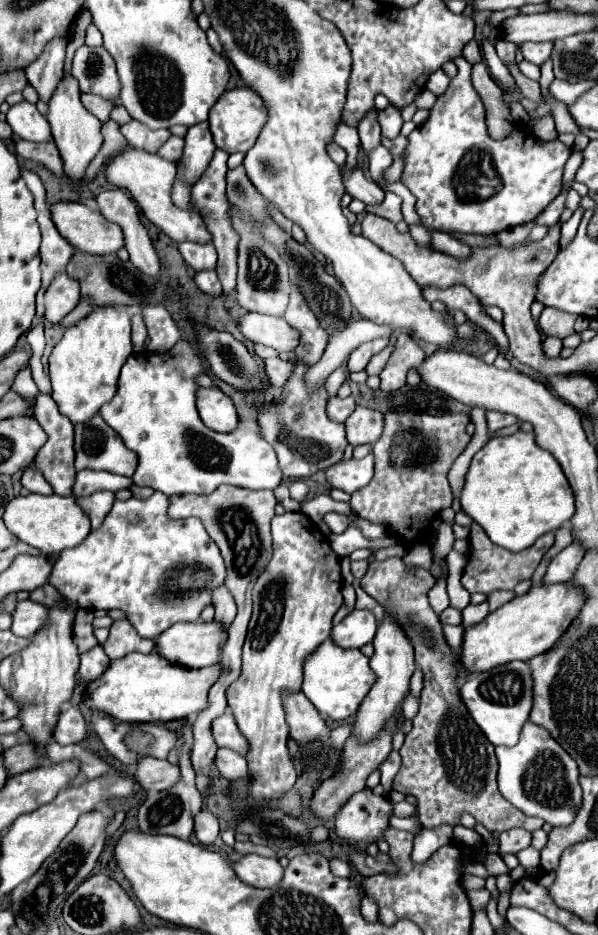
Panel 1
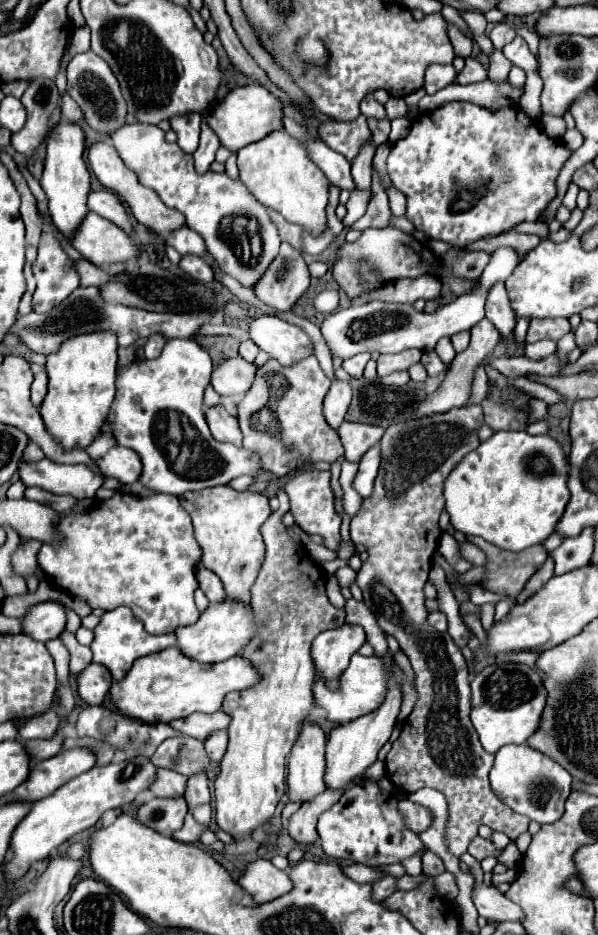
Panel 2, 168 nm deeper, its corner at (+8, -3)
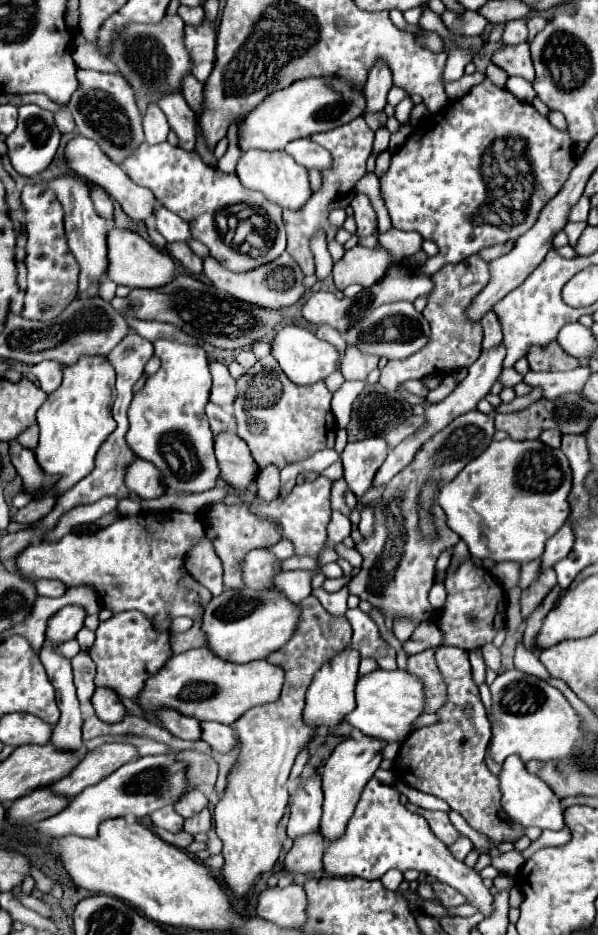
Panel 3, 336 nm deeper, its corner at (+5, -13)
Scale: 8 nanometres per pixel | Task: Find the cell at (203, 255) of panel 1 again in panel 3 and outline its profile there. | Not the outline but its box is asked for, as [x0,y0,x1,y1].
[155,205,193,243]

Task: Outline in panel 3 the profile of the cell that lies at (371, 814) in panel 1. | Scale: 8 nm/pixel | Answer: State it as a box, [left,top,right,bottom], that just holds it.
[323,777,495,917]

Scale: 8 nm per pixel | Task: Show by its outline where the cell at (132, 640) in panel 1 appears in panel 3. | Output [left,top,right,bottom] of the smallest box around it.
[89,611,193,699]

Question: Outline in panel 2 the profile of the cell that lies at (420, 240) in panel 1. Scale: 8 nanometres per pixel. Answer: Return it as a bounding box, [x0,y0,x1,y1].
[386,187,406,217]

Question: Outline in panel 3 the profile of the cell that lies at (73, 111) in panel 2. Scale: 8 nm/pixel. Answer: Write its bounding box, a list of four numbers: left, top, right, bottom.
[55,107,75,133]

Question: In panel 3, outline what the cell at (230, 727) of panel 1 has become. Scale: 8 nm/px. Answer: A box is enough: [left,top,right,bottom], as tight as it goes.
[157,709,201,741]

